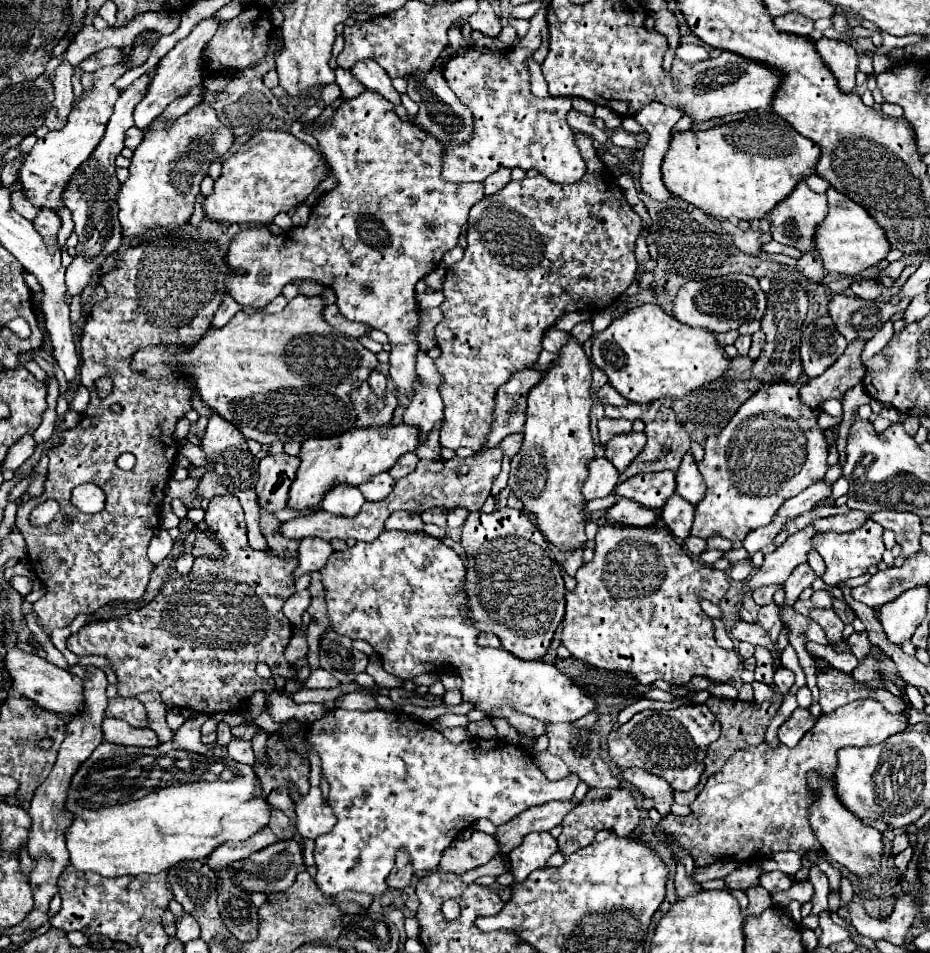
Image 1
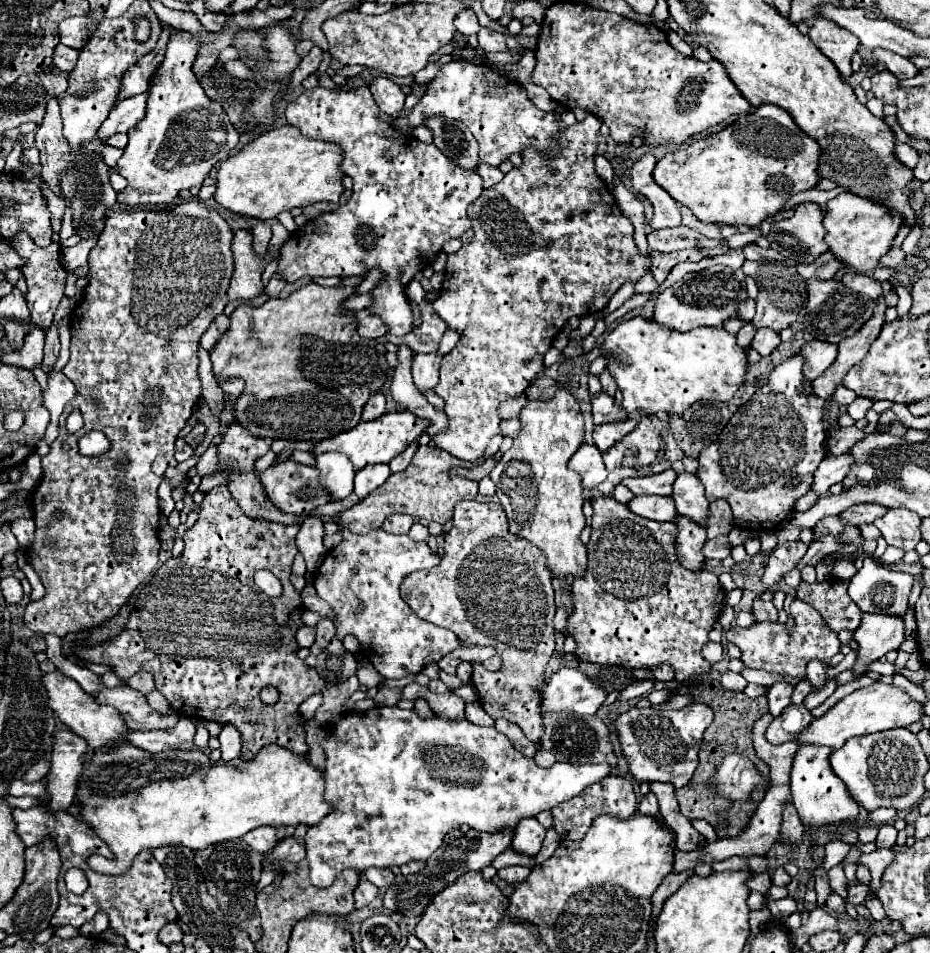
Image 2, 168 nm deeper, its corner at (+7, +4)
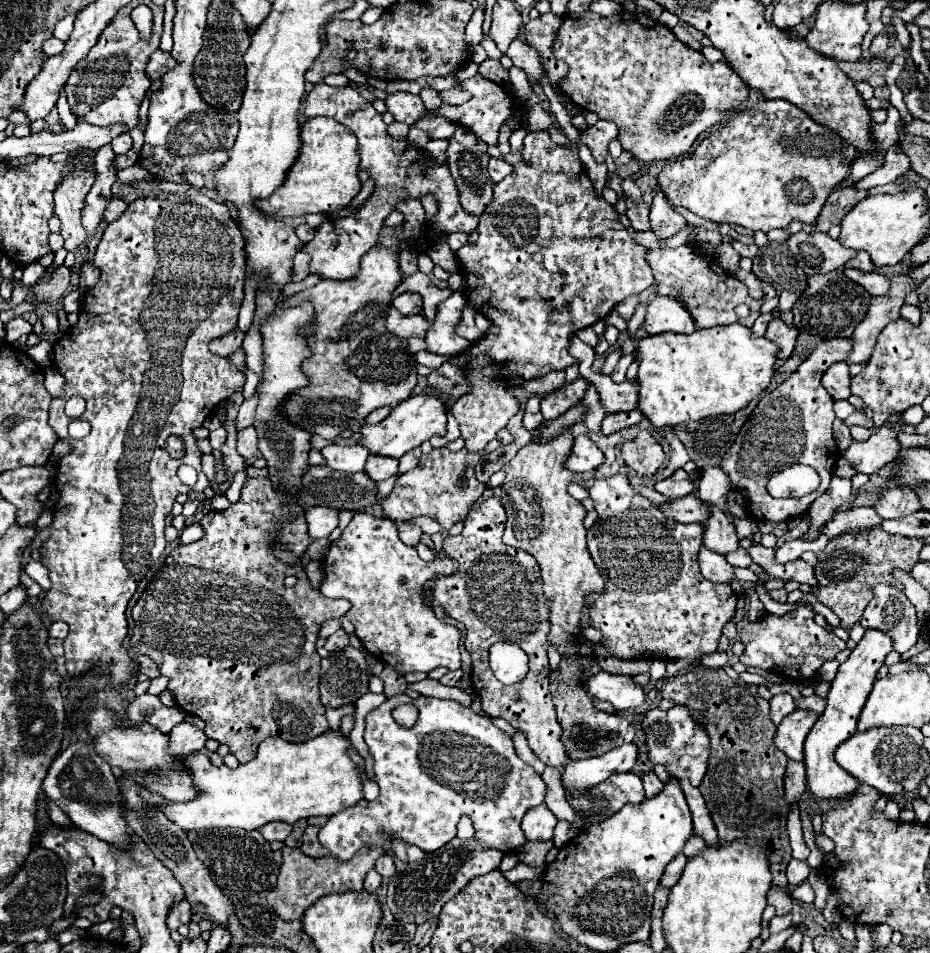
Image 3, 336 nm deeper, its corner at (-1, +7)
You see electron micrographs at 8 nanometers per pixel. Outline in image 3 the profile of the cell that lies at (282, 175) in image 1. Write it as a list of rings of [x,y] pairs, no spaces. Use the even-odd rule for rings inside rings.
[[[309,118],[301,124],[301,150],[283,184],[269,198],[257,200],[255,206],[275,218],[293,218],[309,212],[339,212],[361,190],[357,164],[357,138],[349,128],[331,118]]]

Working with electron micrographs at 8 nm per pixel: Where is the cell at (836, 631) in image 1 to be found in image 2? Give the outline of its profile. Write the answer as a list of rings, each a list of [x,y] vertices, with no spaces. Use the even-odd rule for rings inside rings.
[[[799,599],[793,601],[791,617],[795,621],[793,629],[787,629],[787,625],[781,625],[781,623],[755,623],[745,629],[733,625],[725,633],[725,637],[741,649],[741,661],[745,663],[745,667],[775,671],[781,675],[803,677],[809,661],[831,659],[833,655],[839,653],[841,643],[839,643],[837,635],[827,627],[827,623],[821,619],[821,615],[807,603],[803,603]]]

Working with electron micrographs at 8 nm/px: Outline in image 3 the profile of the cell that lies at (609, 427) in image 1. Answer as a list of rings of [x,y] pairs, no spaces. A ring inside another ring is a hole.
[[[589,372],[585,378],[591,382],[591,386],[597,388],[601,396],[601,404],[607,414],[629,412],[637,408],[637,384],[635,382],[615,384],[609,376],[595,374],[595,372]]]

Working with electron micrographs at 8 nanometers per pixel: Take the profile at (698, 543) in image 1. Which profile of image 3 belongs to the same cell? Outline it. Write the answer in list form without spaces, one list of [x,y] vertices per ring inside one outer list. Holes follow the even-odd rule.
[[[737,548],[735,552],[727,554],[725,558],[727,558],[727,562],[731,566],[743,566],[743,568],[747,568],[751,564],[751,556],[749,556],[749,552],[745,548]]]

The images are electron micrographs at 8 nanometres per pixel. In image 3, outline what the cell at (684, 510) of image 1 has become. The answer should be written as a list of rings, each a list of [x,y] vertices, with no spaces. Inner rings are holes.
[[[701,546],[697,560],[699,560],[699,570],[707,580],[711,580],[711,582],[731,582],[731,580],[735,580],[733,568],[731,568],[731,564],[727,564],[725,556]]]

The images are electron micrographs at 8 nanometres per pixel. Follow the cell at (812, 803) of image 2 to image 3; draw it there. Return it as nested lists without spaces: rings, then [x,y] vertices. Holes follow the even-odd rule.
[[[867,628],[865,636],[861,642],[855,646],[851,656],[839,666],[839,672],[835,680],[831,682],[831,690],[827,696],[827,708],[811,728],[807,740],[805,740],[805,776],[807,776],[807,786],[809,792],[815,800],[841,800],[841,798],[851,798],[859,786],[859,782],[849,776],[837,762],[835,762],[835,750],[839,744],[849,740],[855,734],[855,724],[857,716],[871,692],[871,686],[877,678],[879,668],[885,664],[887,654],[893,650],[893,640],[889,634],[881,630]]]

